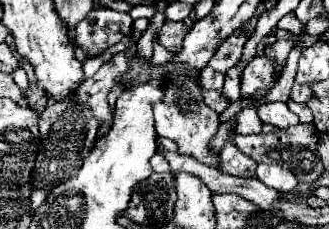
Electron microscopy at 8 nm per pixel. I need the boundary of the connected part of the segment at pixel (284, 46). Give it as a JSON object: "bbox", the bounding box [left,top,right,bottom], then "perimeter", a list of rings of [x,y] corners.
{"bbox":[268,39,294,63],"perimeter":[[[280,39],[278,43],[274,43],[274,47],[268,49],[268,53],[274,55],[274,59],[272,59],[274,63],[282,63],[282,61],[286,61],[286,57],[288,57],[288,53],[290,53],[292,47],[294,47],[294,43]]]}

